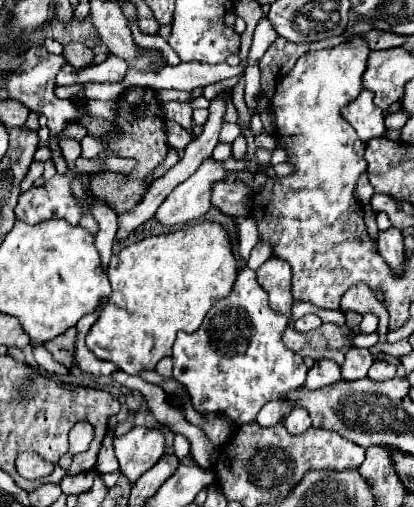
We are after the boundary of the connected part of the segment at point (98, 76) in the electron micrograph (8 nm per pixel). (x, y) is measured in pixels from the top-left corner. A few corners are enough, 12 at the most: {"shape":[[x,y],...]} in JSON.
{"shape":[[108,57],[100,65],[58,71],[56,85],[114,83],[126,75],[122,57]]}

